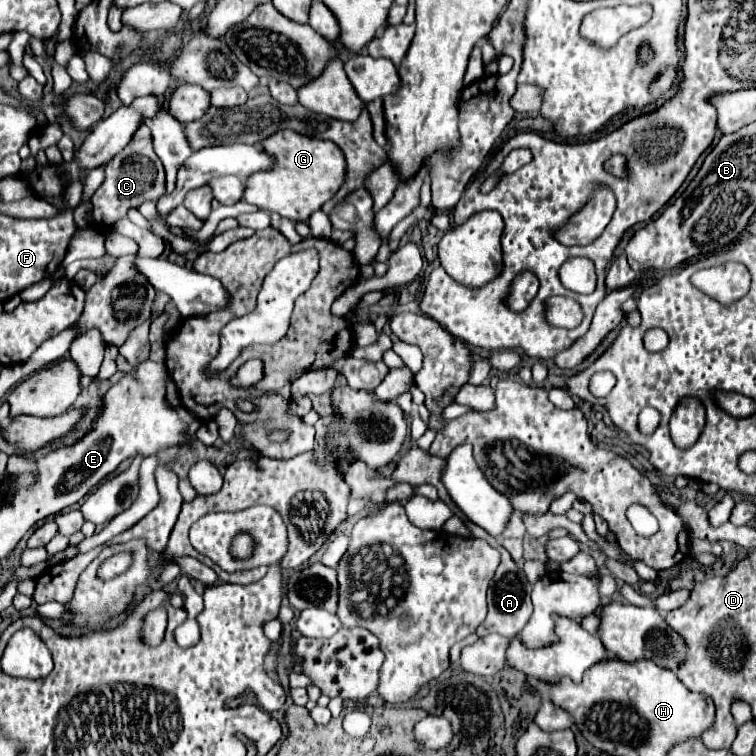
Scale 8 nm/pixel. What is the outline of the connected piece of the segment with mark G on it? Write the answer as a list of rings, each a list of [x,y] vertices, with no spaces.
[[[280,131],[262,143],[264,149],[274,153],[276,165],[272,171],[256,173],[246,179],[244,201],[264,209],[268,213],[278,213],[292,221],[308,221],[310,215],[336,195],[340,185],[346,181],[346,159],[342,149],[332,141],[322,141],[306,137],[294,131]]]

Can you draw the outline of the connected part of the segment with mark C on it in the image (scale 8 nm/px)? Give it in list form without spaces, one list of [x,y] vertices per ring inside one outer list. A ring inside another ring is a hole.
[[[142,125],[130,145],[122,149],[108,165],[106,165],[106,179],[92,195],[93,221],[96,230],[110,231],[118,219],[122,219],[130,207],[138,207],[144,199],[158,199],[166,193],[166,181],[164,181],[164,167],[158,155],[152,149],[152,135],[146,125]],[[134,159],[134,161],[130,161]],[[105,228],[105,229],[101,229]]]

